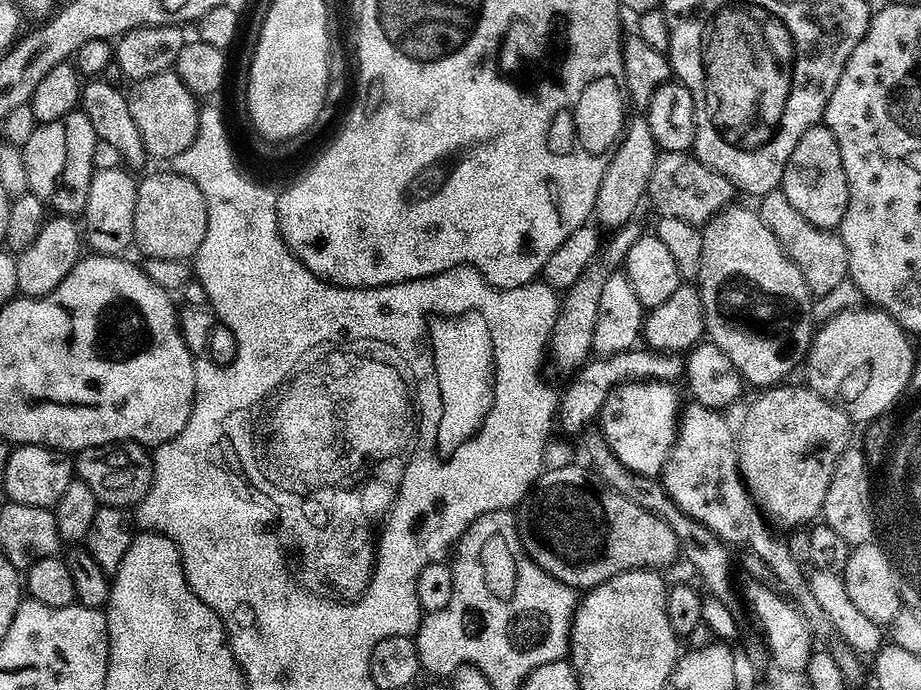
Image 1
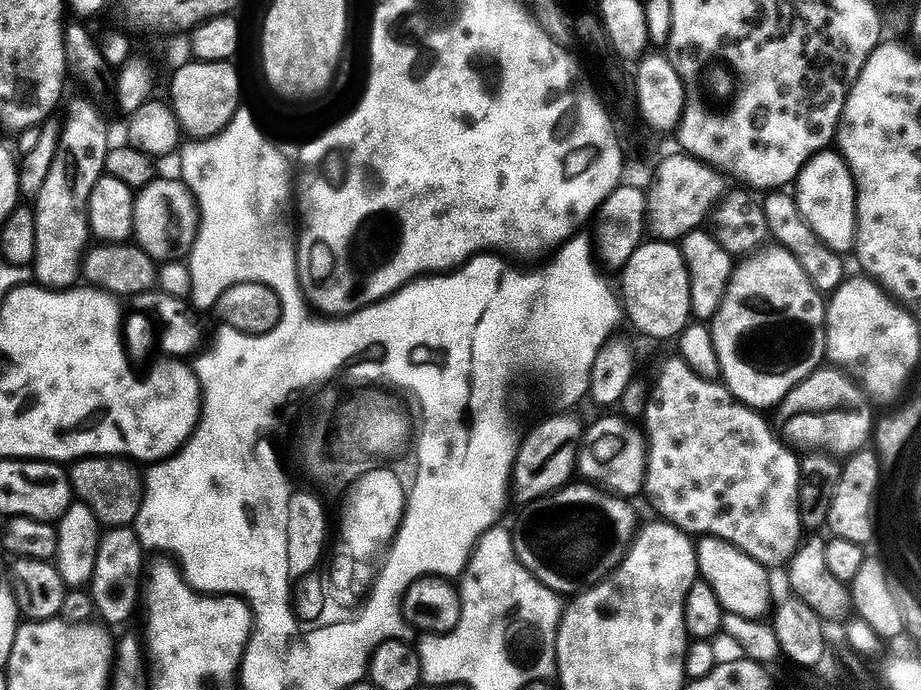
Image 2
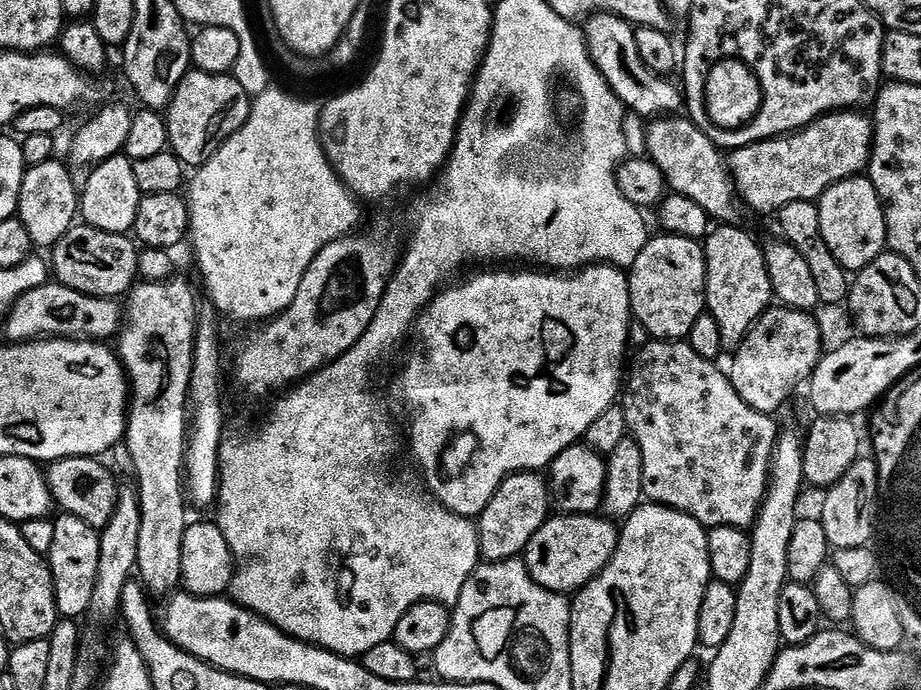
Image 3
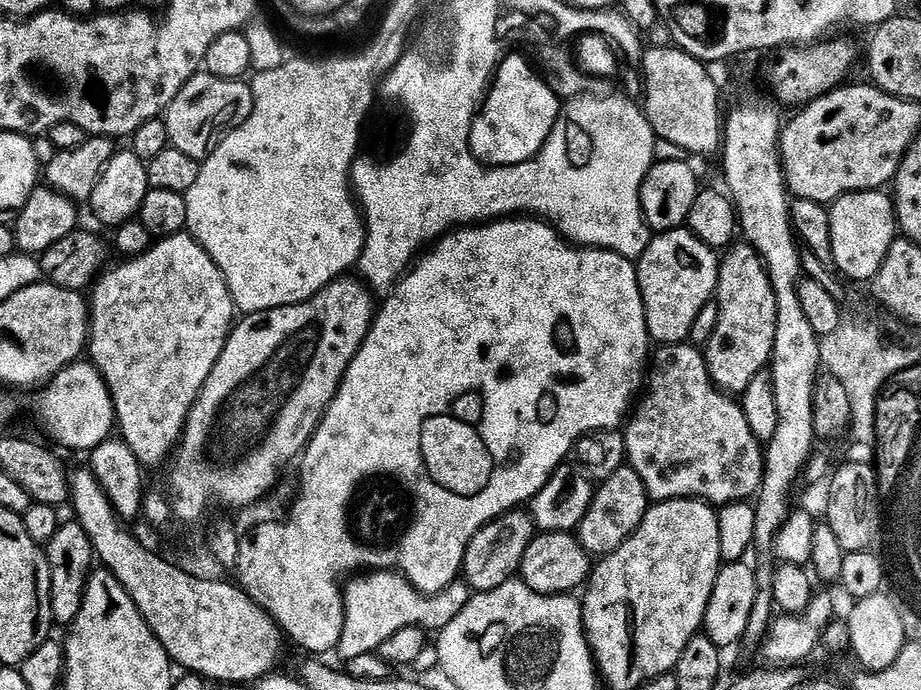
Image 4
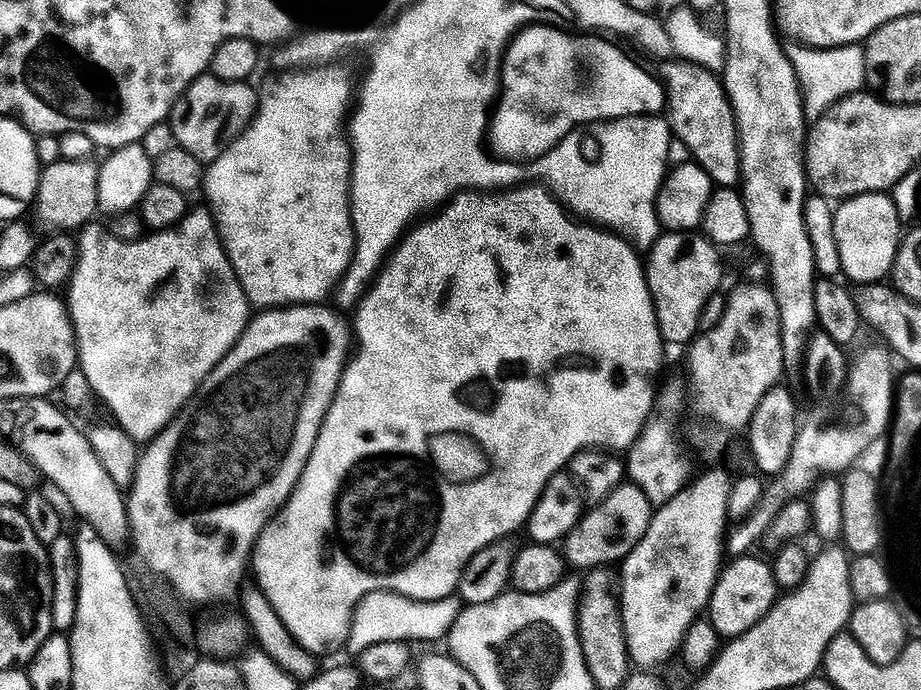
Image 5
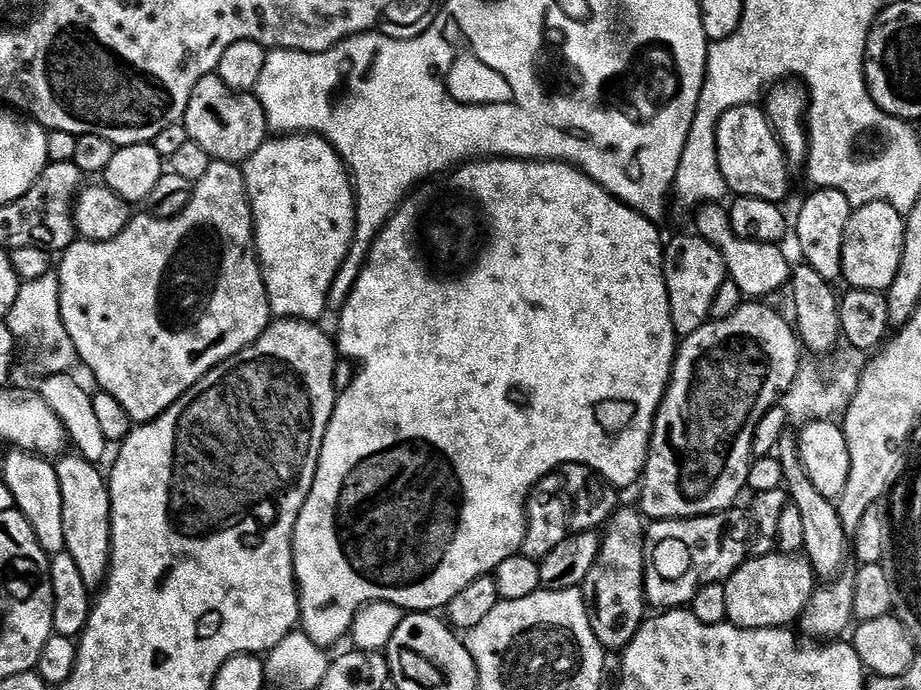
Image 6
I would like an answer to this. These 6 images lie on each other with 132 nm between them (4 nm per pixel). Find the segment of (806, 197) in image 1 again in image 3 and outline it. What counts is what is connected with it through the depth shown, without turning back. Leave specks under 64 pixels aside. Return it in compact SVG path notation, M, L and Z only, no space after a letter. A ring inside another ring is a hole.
M867 175L852 176L830 186L822 193L818 203L822 218L822 238L826 238L830 254L838 258L845 272L860 272L889 247L885 204Z

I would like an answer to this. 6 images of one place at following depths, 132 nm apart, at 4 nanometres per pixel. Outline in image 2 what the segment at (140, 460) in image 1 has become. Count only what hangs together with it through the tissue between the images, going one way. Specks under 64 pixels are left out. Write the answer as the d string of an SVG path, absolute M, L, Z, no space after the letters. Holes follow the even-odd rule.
M90 456L75 461L70 468L72 495L81 504L85 504L96 515L105 529L126 528L136 523L136 515L142 499L142 476L136 473L137 465L124 458L109 458L106 456Z

